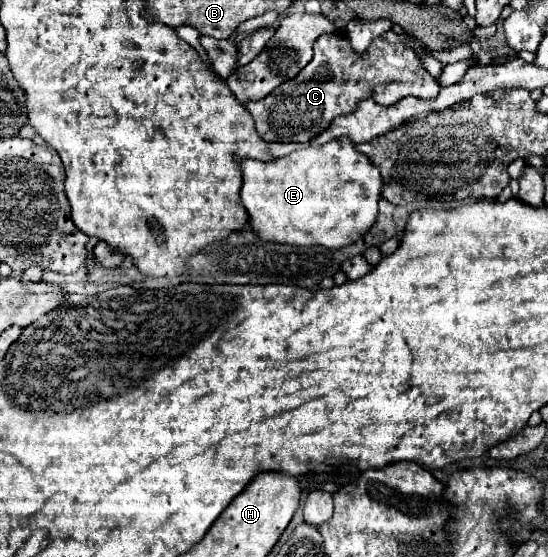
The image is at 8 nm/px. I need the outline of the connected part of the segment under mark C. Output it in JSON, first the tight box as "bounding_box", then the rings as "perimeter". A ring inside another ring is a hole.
{"bounding_box":[246,33,440,143],"perimeter":[[[332,33],[316,41],[314,59],[294,79],[282,83],[264,99],[246,103],[246,109],[252,113],[256,131],[264,141],[308,143],[328,129],[334,117],[352,113],[362,99],[372,97],[376,103],[388,107],[408,95],[436,97],[436,93],[440,93],[440,85],[424,71],[410,47],[402,43],[390,45],[378,37],[366,55],[360,57],[344,33]],[[374,89],[380,93],[374,93]]]}

